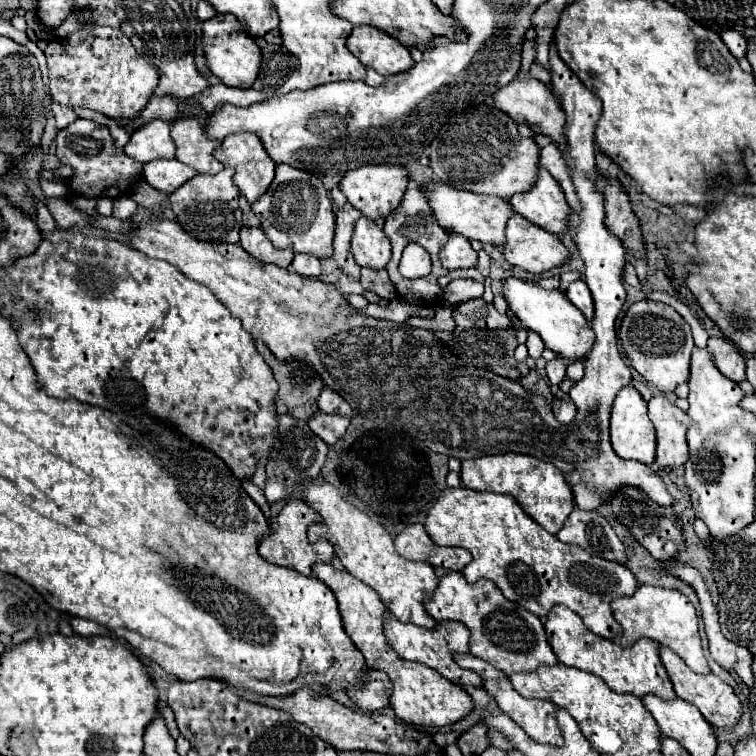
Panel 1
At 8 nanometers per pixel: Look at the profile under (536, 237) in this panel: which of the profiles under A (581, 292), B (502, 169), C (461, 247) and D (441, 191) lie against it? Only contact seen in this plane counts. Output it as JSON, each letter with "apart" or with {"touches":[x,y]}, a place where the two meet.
{"A":"apart","B":"apart","C":"apart","D":{"touches":[505,229]}}

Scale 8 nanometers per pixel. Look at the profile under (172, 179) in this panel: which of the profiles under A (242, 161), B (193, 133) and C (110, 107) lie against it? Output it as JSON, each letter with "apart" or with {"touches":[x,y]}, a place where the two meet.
{"A":"apart","B":{"touches":[186,163]},"C":"apart"}

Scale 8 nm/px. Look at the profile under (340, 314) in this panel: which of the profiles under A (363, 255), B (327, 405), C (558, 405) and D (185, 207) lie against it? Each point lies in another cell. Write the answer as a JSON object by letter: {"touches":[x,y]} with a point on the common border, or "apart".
{"A":"apart","B":{"touches":[341,397]},"C":{"touches":[558,419]},"D":{"touches":[200,239]}}

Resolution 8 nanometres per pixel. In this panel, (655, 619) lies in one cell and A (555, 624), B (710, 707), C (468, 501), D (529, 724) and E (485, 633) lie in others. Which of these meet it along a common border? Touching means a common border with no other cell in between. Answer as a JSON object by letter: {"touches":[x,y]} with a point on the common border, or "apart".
{"A":{"touches":[637,640]},"B":{"touches":[684,661]},"C":{"touches":[613,614]},"D":"apart","E":"apart"}

